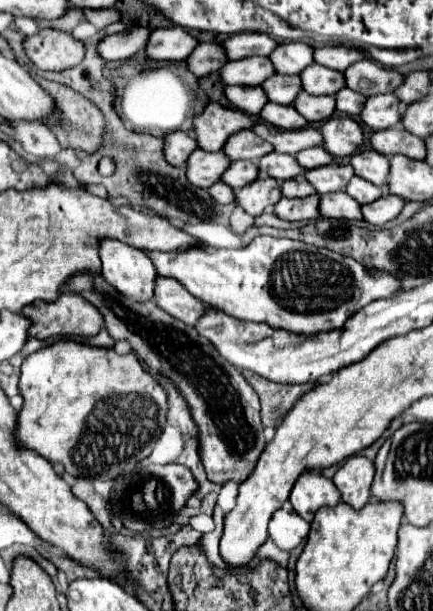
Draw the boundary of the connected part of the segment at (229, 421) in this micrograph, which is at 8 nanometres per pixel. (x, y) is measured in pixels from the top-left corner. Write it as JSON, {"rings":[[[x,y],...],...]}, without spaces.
{"rings":[[[78,273],[72,279],[68,279],[66,287],[80,293],[88,303],[92,303],[102,313],[104,325],[114,341],[122,341],[122,339],[128,341],[132,345],[132,351],[136,351],[136,355],[140,355],[152,371],[160,371],[168,375],[178,385],[180,393],[186,397],[190,405],[196,425],[200,427],[200,453],[202,453],[202,463],[206,467],[208,479],[218,485],[224,485],[226,481],[242,483],[244,479],[248,479],[256,467],[260,453],[266,447],[266,441],[264,441],[264,425],[260,421],[258,395],[246,383],[242,373],[234,365],[230,365],[210,345],[210,341],[206,341],[204,337],[198,337],[198,333],[194,333],[194,327],[170,317],[168,313],[162,313],[162,309],[158,309],[150,301],[140,303],[140,301],[132,301],[124,297],[110,283],[106,283],[106,279],[100,273]]]}

